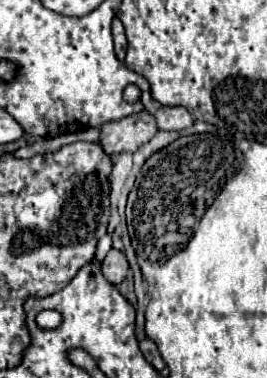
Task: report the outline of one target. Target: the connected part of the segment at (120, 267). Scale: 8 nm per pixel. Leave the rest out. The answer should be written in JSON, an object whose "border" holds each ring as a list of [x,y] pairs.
{"border":[[[111,249],[107,253],[107,257],[103,259],[101,263],[103,267],[103,277],[111,283],[111,285],[119,285],[125,277],[127,277],[127,271],[129,271],[129,263],[127,263],[127,257],[117,251],[117,249]]]}

